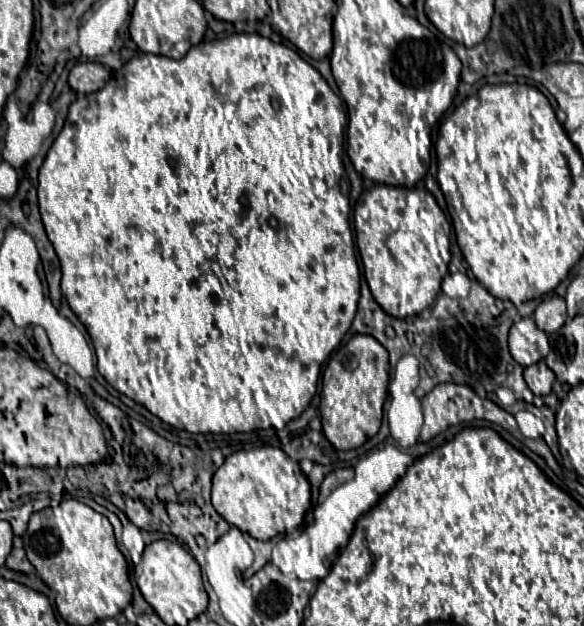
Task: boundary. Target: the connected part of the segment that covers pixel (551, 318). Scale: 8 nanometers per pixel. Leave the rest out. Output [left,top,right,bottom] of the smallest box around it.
[533,296,567,334]

